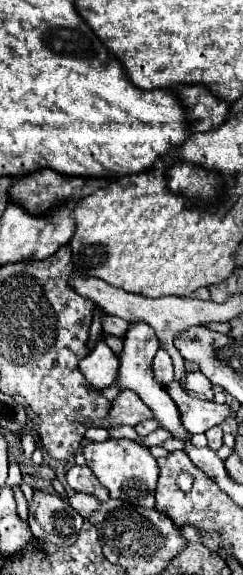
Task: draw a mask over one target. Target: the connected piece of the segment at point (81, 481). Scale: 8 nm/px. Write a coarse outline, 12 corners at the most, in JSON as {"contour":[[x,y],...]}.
{"contour":[[88,466],[66,472],[68,486],[98,500],[108,500],[108,490]]}

